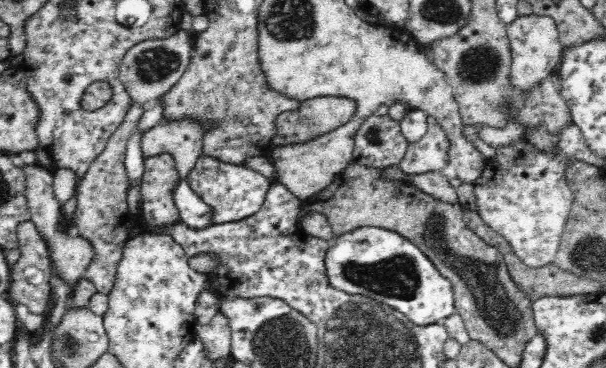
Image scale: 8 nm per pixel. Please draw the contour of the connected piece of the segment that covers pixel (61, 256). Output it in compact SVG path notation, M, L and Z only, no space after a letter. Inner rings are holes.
M39 165L23 166L25 175L26 204L30 213L30 220L37 226L41 236L49 244L51 260L53 260L54 278L67 280L72 287L77 285L77 280L85 275L86 267L93 261L93 243L72 231L65 229L61 224L60 205L61 202L54 196L52 188L51 171Z

